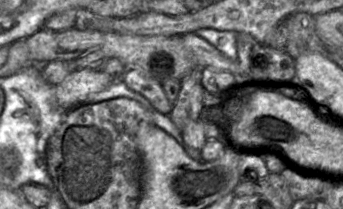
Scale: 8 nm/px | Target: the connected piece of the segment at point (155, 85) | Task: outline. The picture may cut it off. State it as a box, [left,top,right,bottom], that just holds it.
[121,69,172,115]

